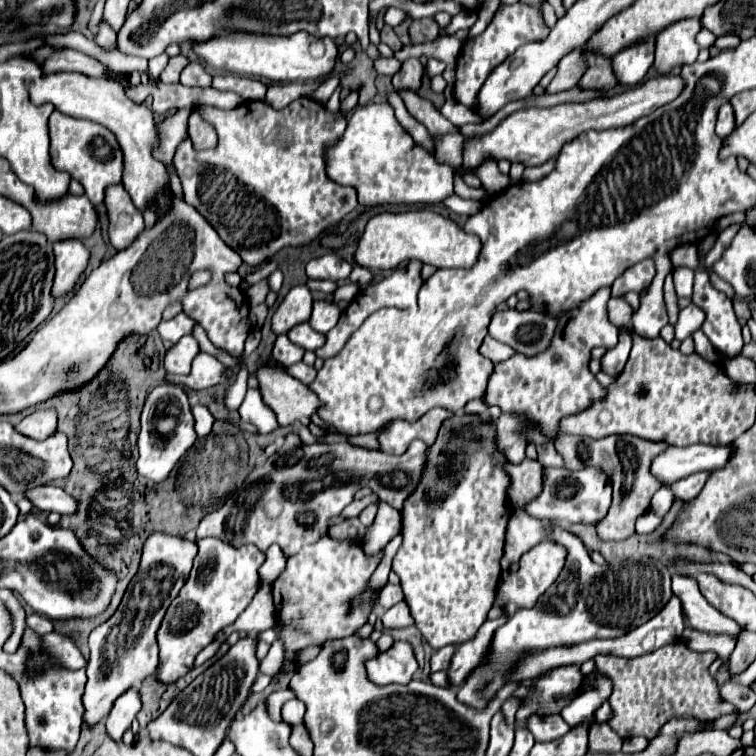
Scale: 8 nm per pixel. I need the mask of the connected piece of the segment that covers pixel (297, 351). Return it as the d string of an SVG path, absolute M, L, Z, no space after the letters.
M277 335L275 343L273 343L271 357L273 357L273 361L275 361L275 363L289 367L289 365L293 365L293 363L301 361L301 359L303 359L303 353L305 353L305 351L303 351L301 347L293 345L293 343L289 341L289 337L287 337L287 335Z

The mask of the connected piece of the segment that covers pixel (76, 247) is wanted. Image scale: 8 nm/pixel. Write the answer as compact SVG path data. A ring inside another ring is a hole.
M79 239L55 241L53 251L55 251L55 269L57 269L55 277L67 277L67 285L63 285L63 281L55 283L53 295L61 295L65 289L71 291L79 275L85 271L89 263L89 251Z

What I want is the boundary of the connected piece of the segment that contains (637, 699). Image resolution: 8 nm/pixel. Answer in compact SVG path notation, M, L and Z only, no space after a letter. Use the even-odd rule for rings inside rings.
M681 641L635 659L597 655L597 669L613 681L613 693L609 697L609 703L615 715L609 721L611 729L623 739L635 735L653 739L671 719L697 717L701 721L713 721L723 715L735 713L735 707L721 699L717 681L709 675L709 665L715 659L717 653L697 653Z

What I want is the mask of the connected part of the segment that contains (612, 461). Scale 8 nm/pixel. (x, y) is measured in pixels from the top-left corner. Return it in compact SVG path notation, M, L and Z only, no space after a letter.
M565 433L557 435L553 443L555 443L557 453L563 455L565 467L569 471L579 471L583 467L595 465L595 467L605 469L607 475L613 479L613 505L611 505L605 521L601 521L601 525L597 525L599 537L605 541L621 541L621 539L627 539L629 535L633 535L635 519L647 511L649 499L661 487L661 483L657 483L657 479L649 473L649 461L653 461L653 457L669 445L641 441L639 437L633 437L633 435L609 435L603 439L589 439L589 437L565 435Z

